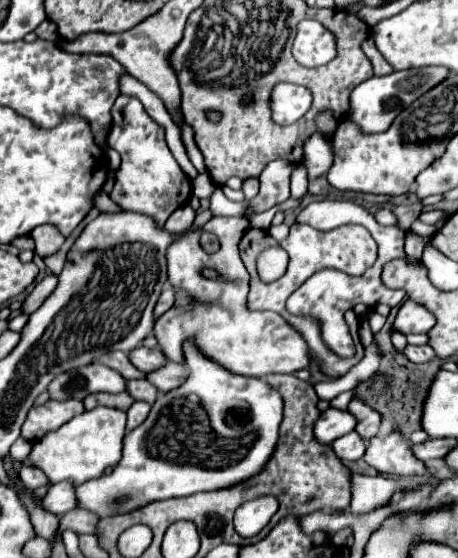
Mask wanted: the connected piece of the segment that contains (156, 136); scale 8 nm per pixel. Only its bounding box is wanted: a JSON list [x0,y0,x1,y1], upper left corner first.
[109,95,189,225]

